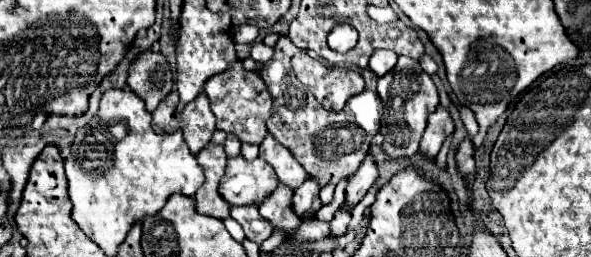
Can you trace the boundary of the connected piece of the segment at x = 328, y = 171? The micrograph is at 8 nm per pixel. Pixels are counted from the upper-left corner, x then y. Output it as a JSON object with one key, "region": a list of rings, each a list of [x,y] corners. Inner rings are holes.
{"region":[[[271,58],[271,62],[261,70],[263,80],[267,82],[271,96],[273,96],[273,114],[267,120],[267,130],[283,144],[287,146],[297,162],[305,168],[309,176],[313,176],[321,186],[325,184],[337,184],[341,178],[347,178],[357,172],[359,164],[369,152],[369,144],[373,136],[379,132],[381,116],[383,116],[383,102],[379,102],[375,84],[377,74],[371,70],[363,70],[365,78],[365,90],[363,94],[351,98],[347,102],[347,108],[343,114],[327,112],[319,106],[319,102],[311,96],[311,92],[295,78],[291,70],[285,70],[283,66],[277,66]],[[359,128],[363,132],[363,140],[339,140],[343,134],[351,136],[353,130]]]}

